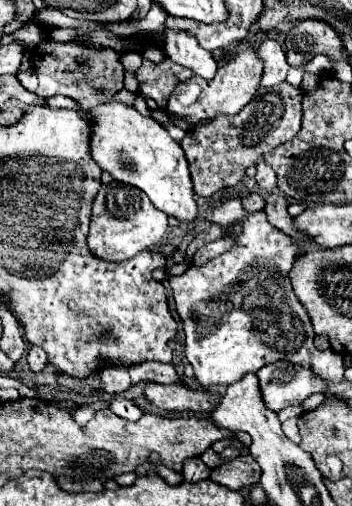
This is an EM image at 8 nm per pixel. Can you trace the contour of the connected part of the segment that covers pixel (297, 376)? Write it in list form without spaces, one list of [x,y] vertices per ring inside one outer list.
[[[288,360],[272,362],[258,372],[260,390],[270,410],[278,412],[292,404],[302,404],[310,394],[328,390],[328,382],[310,368],[292,364]]]

